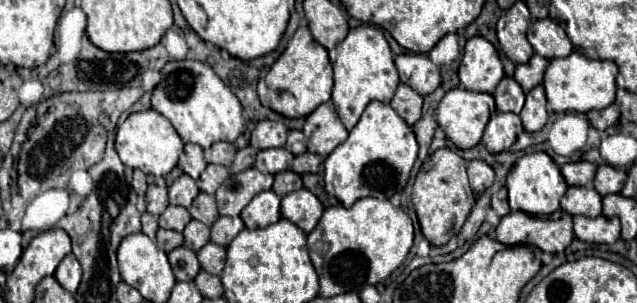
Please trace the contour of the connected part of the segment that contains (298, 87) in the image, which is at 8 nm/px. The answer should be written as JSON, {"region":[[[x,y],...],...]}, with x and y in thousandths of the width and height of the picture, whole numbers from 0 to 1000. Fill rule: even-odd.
{"region":[[[474,79],[458,119],[458,132],[452,139],[449,165],[440,178],[440,191],[427,211],[418,257],[405,271],[408,337],[449,389],[477,389],[490,363],[496,363],[505,337],[518,330],[518,304],[524,277],[521,211],[515,198],[512,158],[487,119],[490,112],[484,86]]]}

